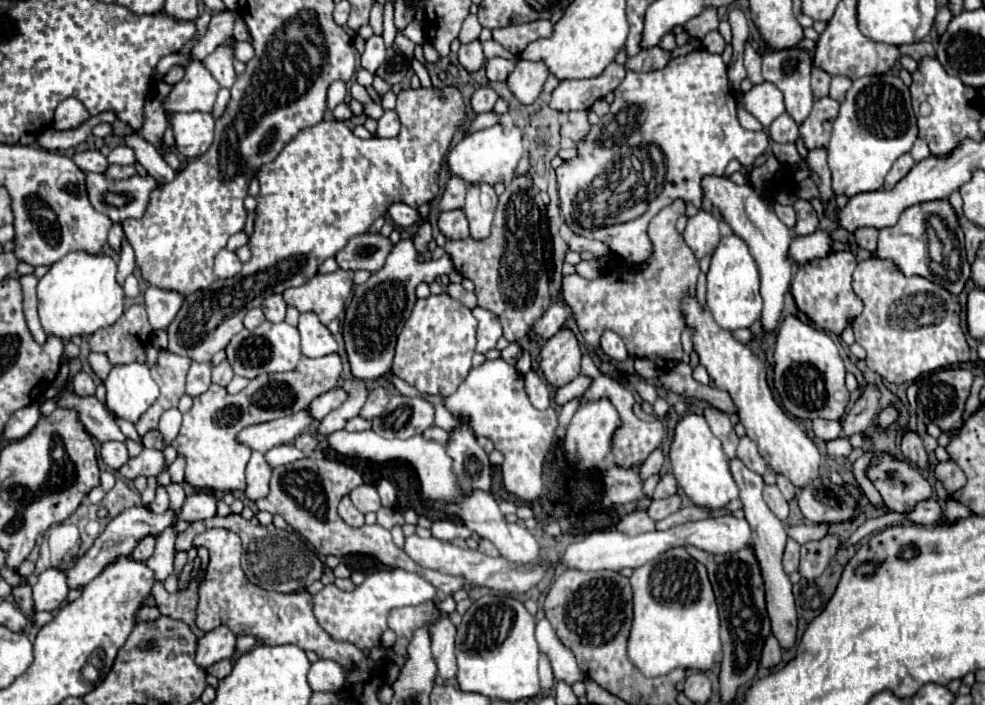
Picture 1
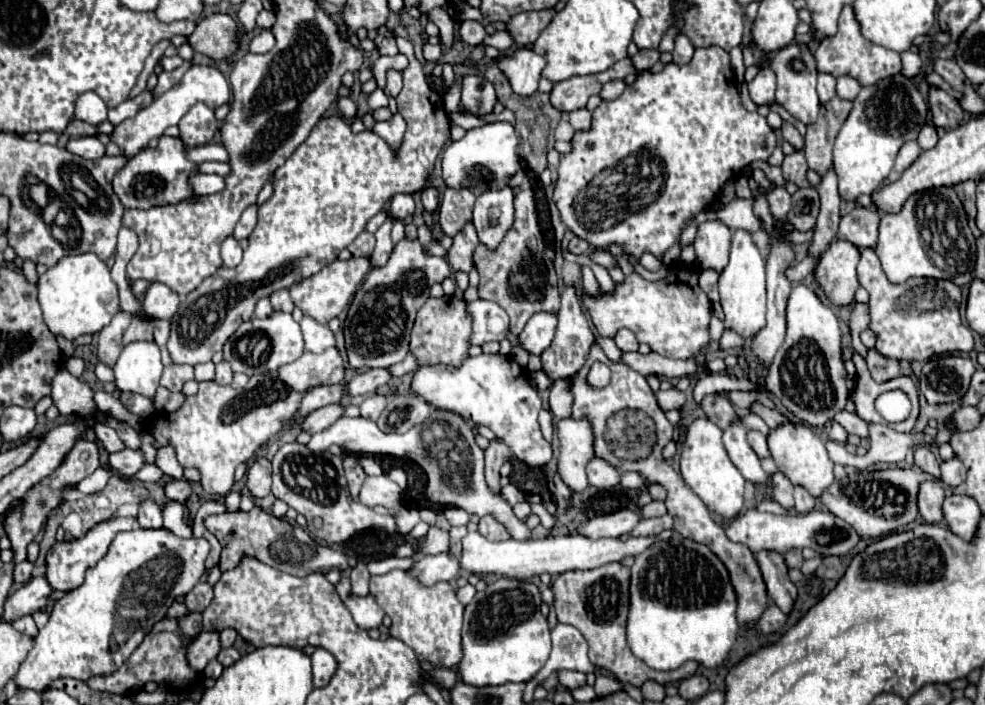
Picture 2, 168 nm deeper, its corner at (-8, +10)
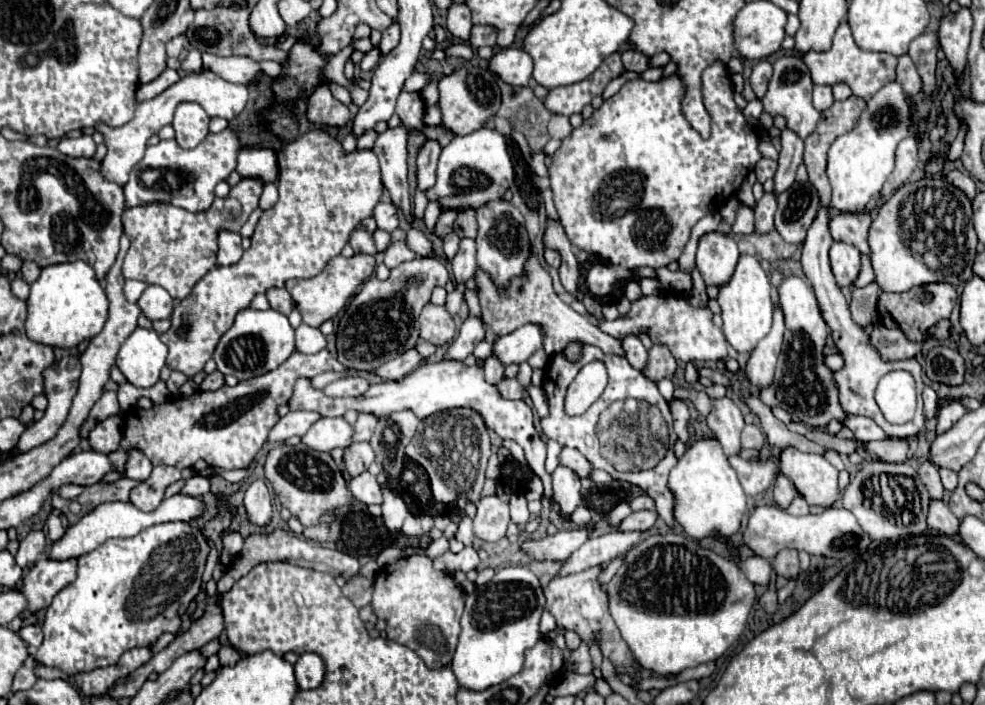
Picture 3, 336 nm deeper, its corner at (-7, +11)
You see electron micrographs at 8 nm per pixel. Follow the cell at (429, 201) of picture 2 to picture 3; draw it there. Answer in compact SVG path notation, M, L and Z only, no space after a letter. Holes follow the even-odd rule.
M436 141L424 143L418 155L418 189L428 191L436 183L436 163L440 157L440 145Z

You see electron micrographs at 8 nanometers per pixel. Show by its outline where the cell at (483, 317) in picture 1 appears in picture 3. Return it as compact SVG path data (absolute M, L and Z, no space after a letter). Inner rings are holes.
M468 315L466 321L462 323L458 337L454 339L454 343L448 347L446 357L448 359L466 359L468 353L472 353L472 349L486 337L486 325L480 317Z

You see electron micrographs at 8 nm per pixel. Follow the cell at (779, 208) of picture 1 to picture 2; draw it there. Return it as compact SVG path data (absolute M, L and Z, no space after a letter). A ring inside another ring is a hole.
M773 188L771 192L767 192L767 202L771 208L771 216L783 220L791 208L791 194L785 188Z

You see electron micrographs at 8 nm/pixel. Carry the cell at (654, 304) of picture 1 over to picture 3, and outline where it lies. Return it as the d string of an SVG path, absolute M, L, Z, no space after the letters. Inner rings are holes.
M642 295L632 301L630 313L618 315L618 319L608 321L602 319L598 325L604 333L622 339L626 335L642 335L648 333L650 339L658 345L666 345L674 359L692 363L692 361L718 361L726 357L726 337L712 323L712 311L708 307L694 307L686 297L676 295Z

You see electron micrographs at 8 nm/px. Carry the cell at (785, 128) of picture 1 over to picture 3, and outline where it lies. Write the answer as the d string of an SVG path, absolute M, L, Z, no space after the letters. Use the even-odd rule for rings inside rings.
M784 129L782 131L782 149L780 149L780 159L778 159L778 171L774 175L774 191L782 193L794 183L794 175L798 165L802 163L802 153L804 153L804 141L792 131Z

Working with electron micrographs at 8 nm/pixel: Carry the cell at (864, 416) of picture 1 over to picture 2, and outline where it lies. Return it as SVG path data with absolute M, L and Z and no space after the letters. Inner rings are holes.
M875 348L867 350L867 358L865 360L867 360L871 376L877 382L885 382L885 380L891 380L891 378L899 376L899 360L887 358L887 356L879 354Z

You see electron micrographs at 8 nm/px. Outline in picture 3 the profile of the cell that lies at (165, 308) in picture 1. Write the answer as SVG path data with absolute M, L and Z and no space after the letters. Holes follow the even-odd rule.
M148 285L148 289L138 299L138 305L140 305L142 313L152 321L168 319L174 311L174 299L160 285Z

